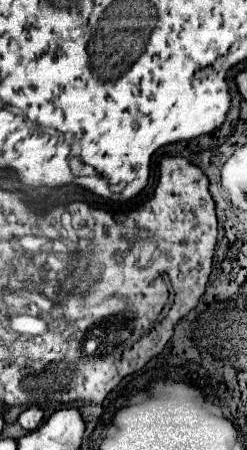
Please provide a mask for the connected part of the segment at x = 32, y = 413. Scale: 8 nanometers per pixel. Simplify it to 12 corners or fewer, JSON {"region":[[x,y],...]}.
{"region":[[36,405],[20,413],[18,423],[24,429],[36,429],[44,417]]}

